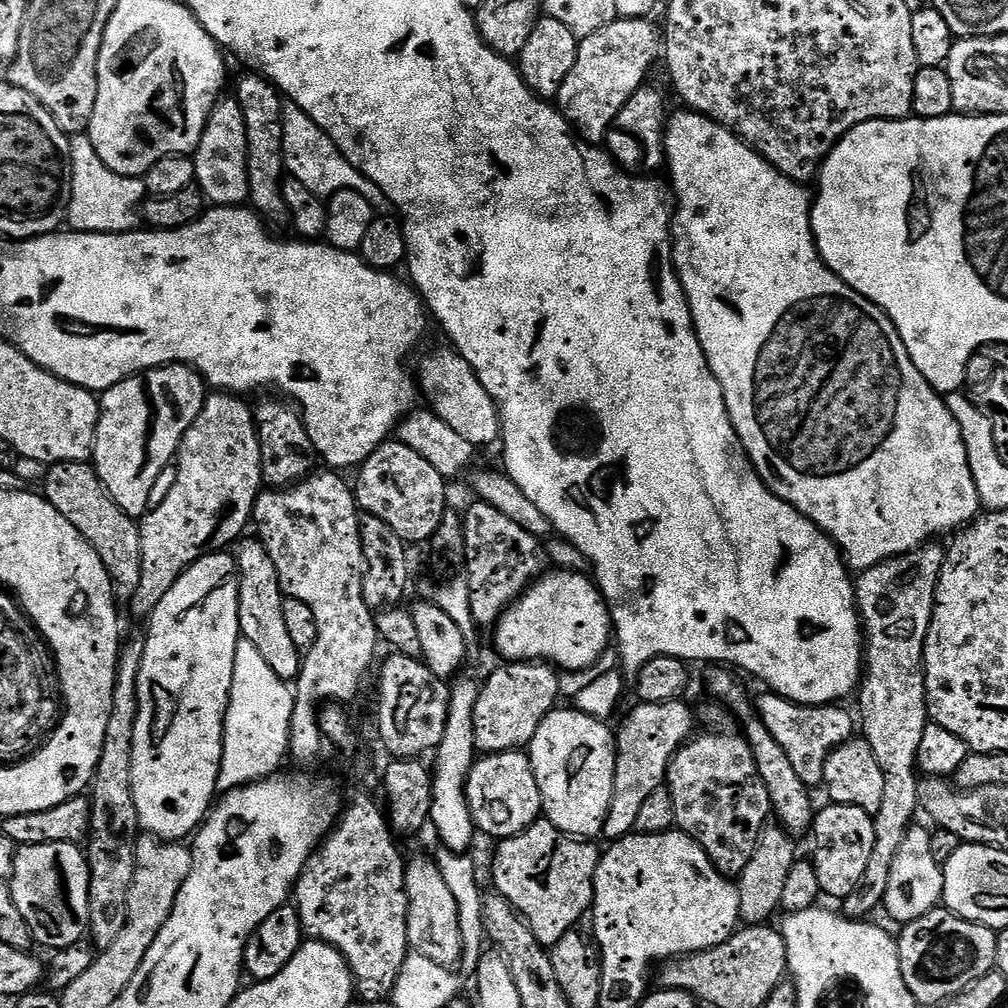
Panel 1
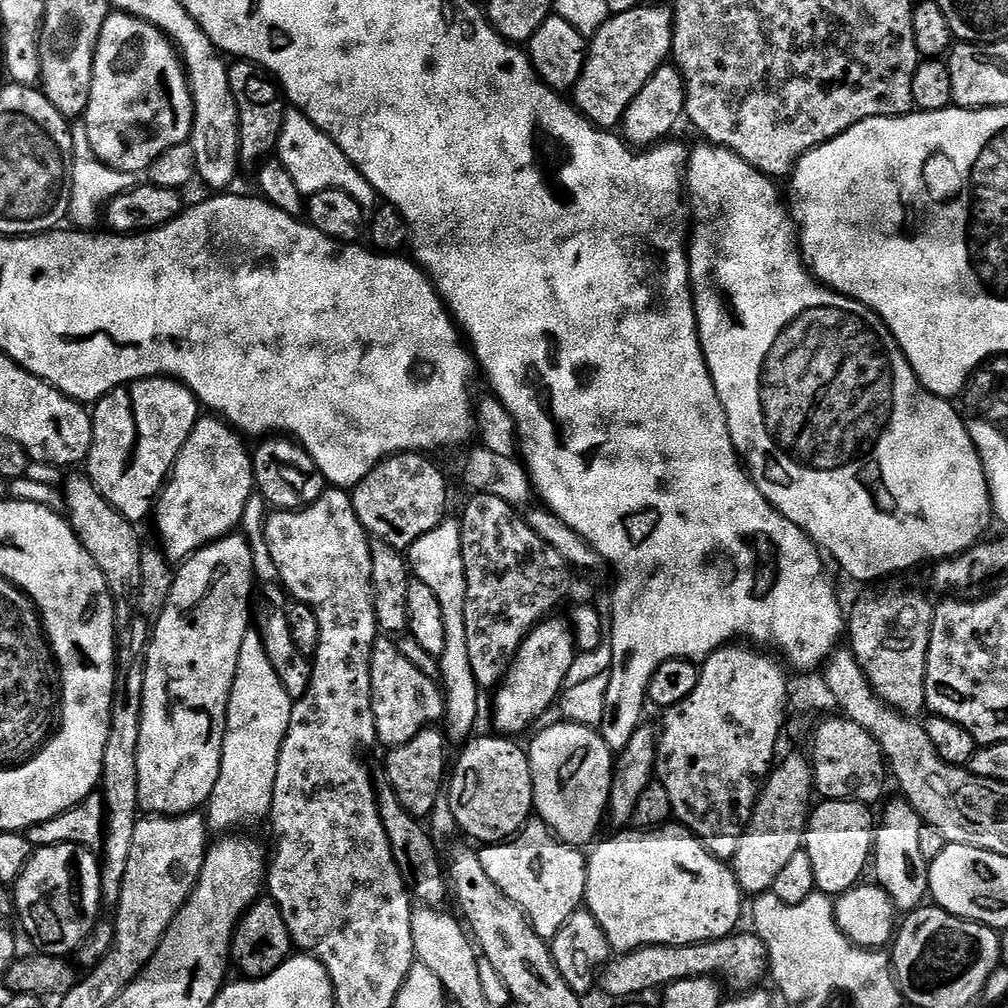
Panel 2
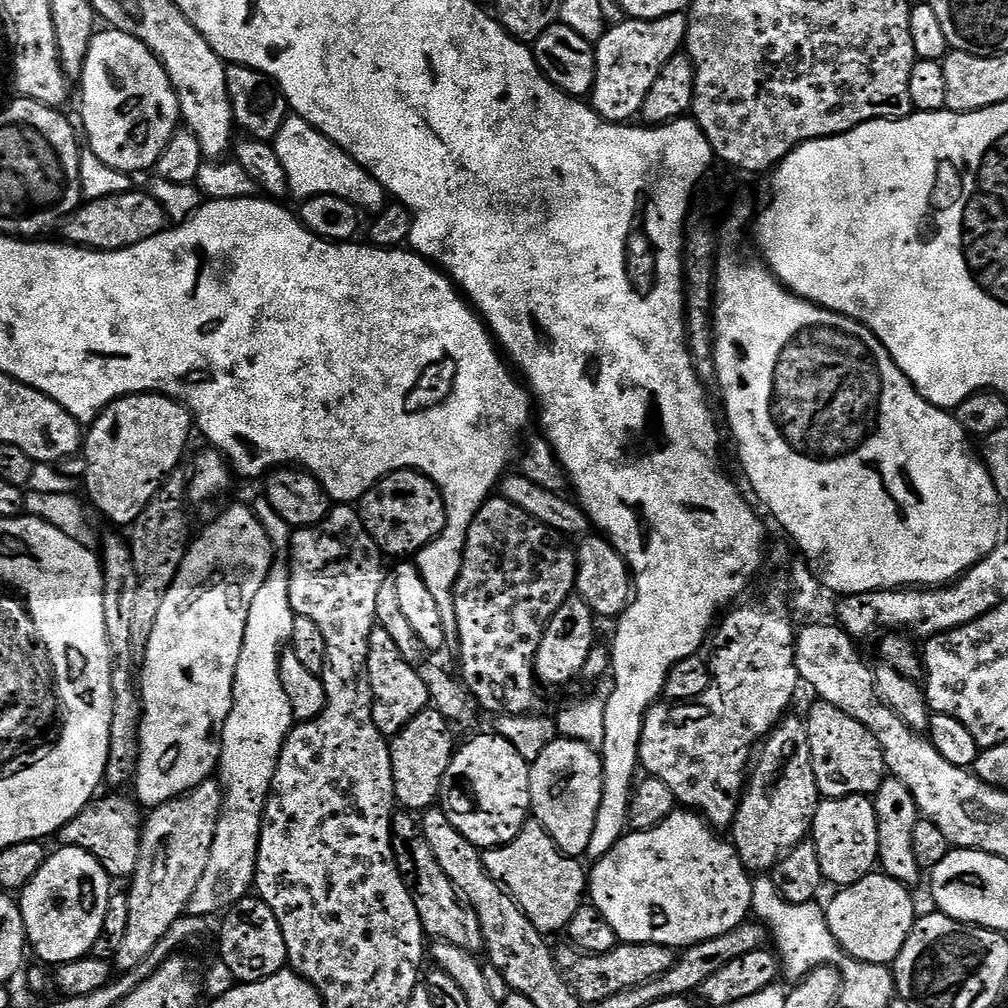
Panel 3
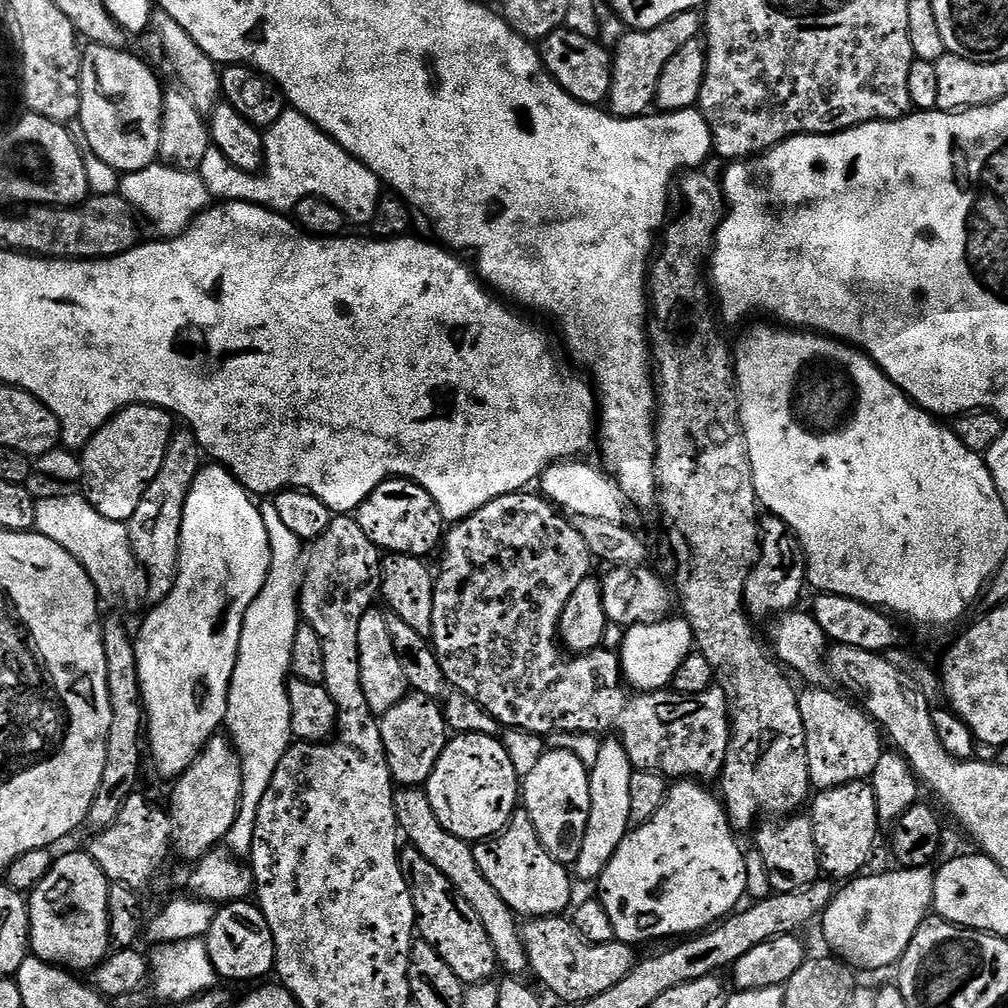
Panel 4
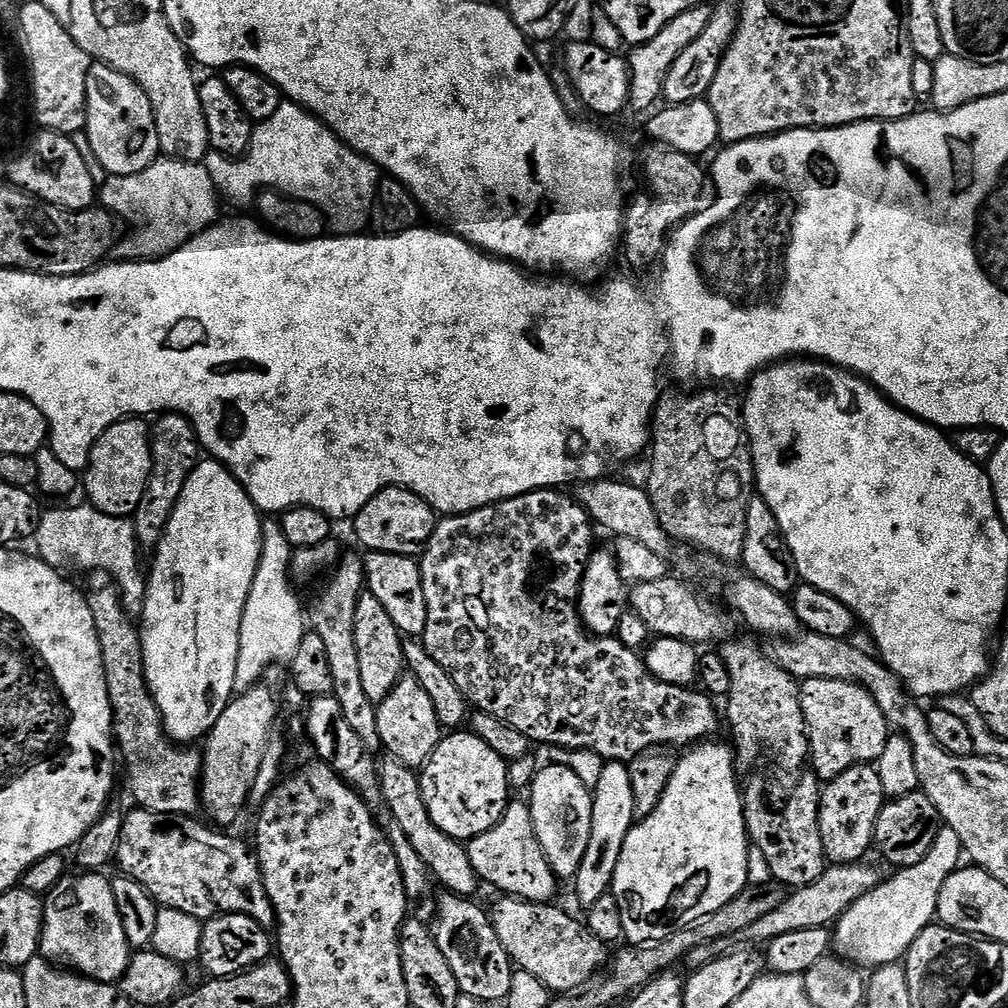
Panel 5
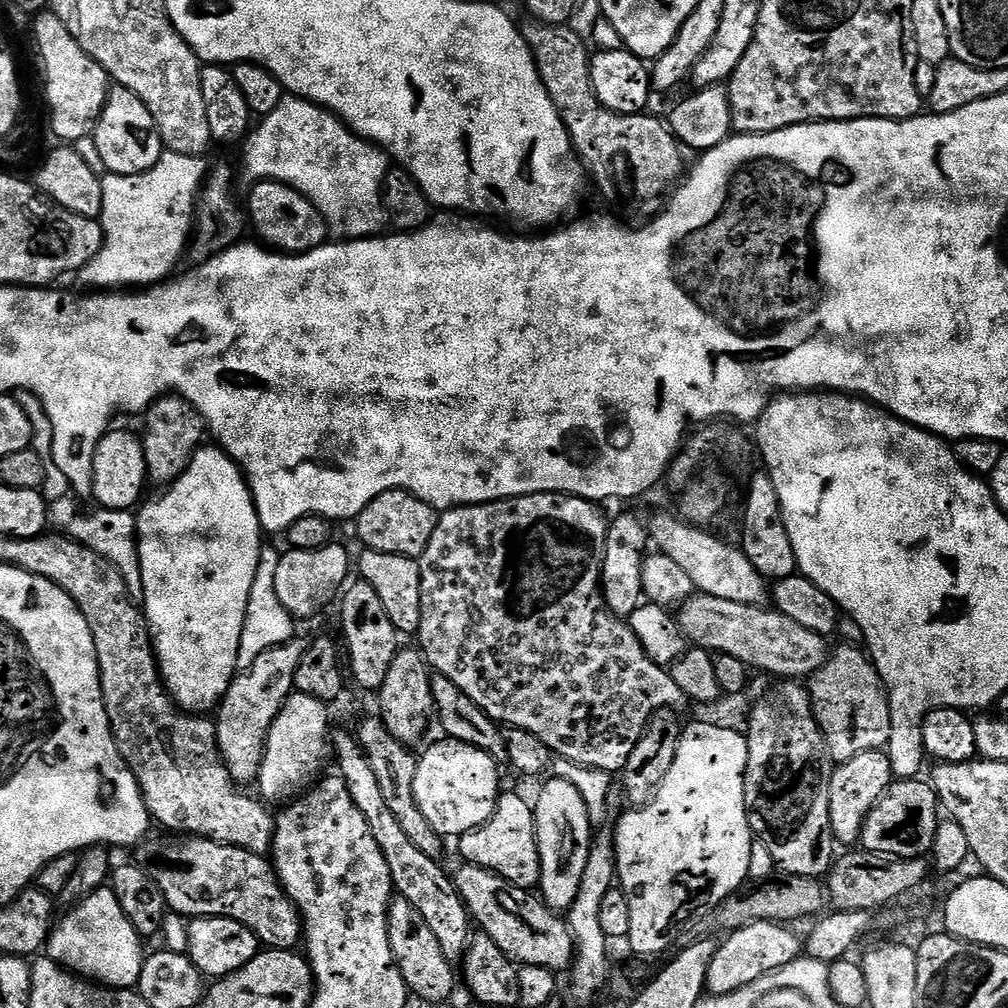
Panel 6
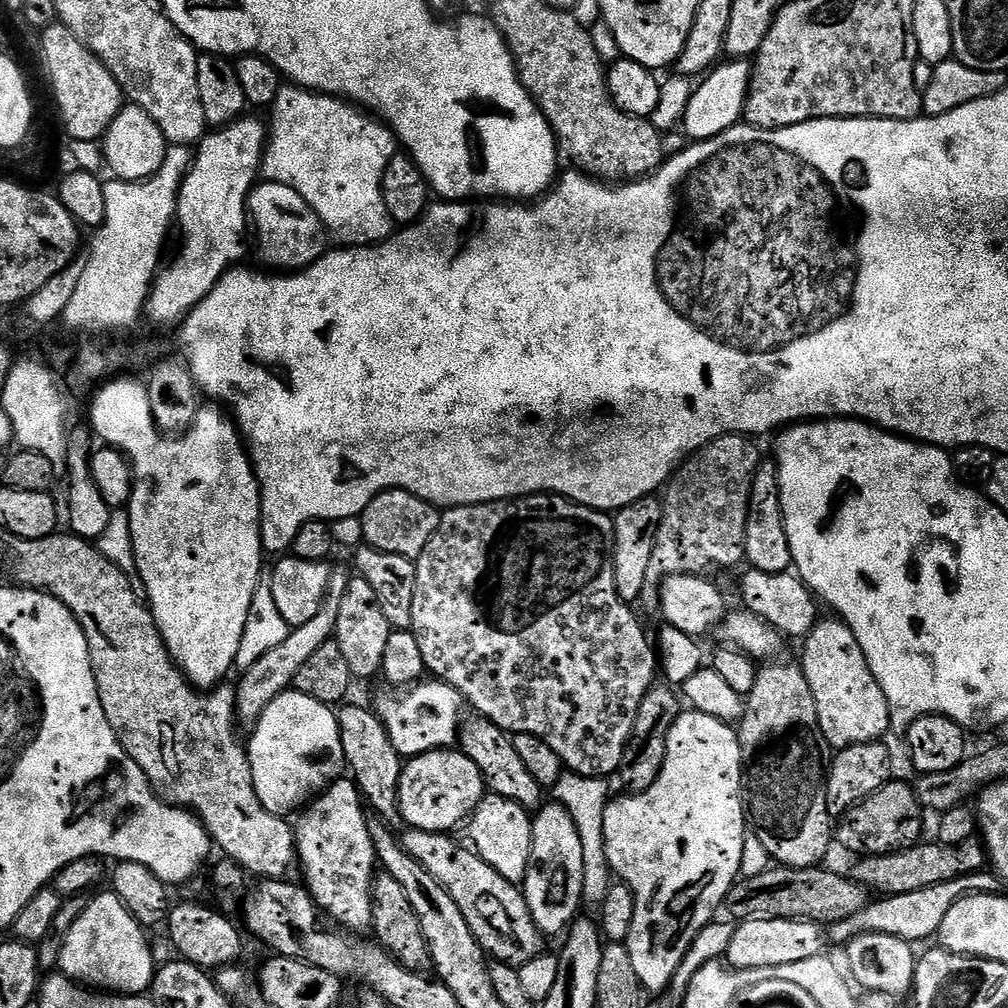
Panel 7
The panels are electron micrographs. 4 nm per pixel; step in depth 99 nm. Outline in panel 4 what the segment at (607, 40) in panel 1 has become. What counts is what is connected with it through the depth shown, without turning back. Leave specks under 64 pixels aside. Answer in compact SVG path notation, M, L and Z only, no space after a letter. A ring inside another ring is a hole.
M696 10L678 14L662 22L662 26L645 32L625 31L615 44L612 56L612 89L607 99L612 115L621 118L645 115L655 105L658 78L662 78L662 70L666 70L666 62L670 62L682 46L697 39L701 32L702 16Z

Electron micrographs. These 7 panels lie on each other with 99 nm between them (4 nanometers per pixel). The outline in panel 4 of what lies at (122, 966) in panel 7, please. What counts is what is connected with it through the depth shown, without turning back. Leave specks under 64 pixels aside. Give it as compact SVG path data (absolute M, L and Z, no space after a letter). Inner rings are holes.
M87 851L68 852L65 856L57 855L46 878L42 878L40 885L32 889L27 897L31 955L65 970L77 970L76 968L91 970L100 964L110 952L109 889L108 877L96 865L96 859L88 855Z

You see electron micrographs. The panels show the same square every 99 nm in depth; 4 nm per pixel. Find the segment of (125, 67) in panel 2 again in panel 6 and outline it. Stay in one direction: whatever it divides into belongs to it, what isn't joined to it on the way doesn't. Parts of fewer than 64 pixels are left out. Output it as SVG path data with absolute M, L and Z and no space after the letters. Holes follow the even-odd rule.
M119 86L108 93L94 137L107 171L114 175L138 175L149 171L158 162L162 151L160 131L150 110L146 110L144 103L131 90Z

